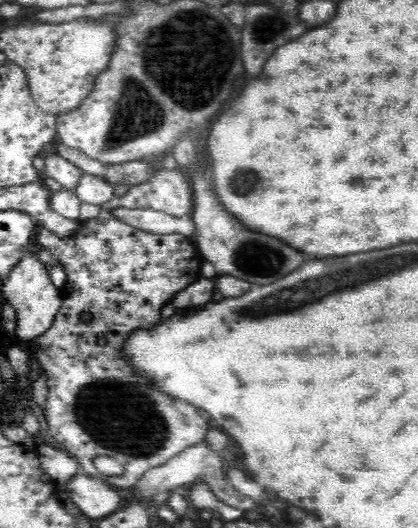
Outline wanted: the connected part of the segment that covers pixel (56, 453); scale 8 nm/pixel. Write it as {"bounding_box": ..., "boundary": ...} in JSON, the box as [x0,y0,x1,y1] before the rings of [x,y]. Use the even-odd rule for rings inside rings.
{"bounding_box":[38,443,79,487],"boundary":[[[49,443],[38,446],[40,465],[46,473],[56,481],[58,487],[64,487],[72,477],[79,473],[79,463],[76,458],[64,450],[55,448]]]}

